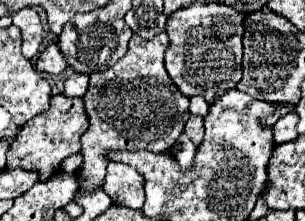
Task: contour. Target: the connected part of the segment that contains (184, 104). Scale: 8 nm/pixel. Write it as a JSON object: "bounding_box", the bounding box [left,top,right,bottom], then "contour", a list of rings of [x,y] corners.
{"bounding_box":[77,33,189,189],"contour":[[[159,33],[153,39],[141,39],[139,35],[133,35],[129,41],[129,51],[123,59],[119,59],[107,71],[91,75],[89,89],[83,97],[91,127],[81,137],[83,165],[77,171],[81,189],[101,187],[107,167],[105,151],[147,149],[159,153],[171,149],[181,135],[189,119],[189,99],[177,89],[165,71],[163,53],[167,43],[167,33]]]}

